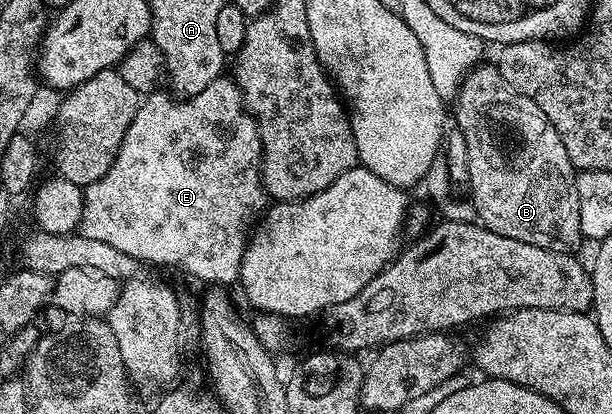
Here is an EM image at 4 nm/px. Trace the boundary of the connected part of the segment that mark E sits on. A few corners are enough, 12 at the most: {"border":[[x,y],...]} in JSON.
{"border":[[217,77],[139,104],[80,232],[238,281],[262,140]]}

